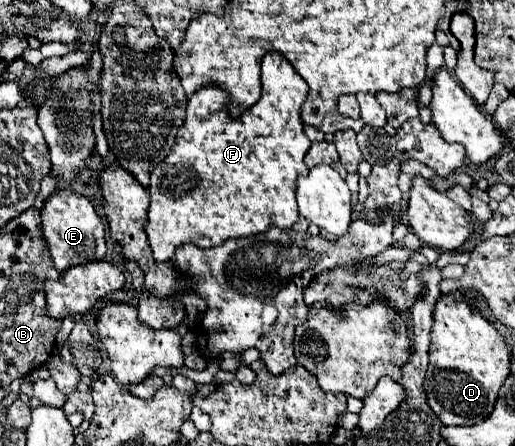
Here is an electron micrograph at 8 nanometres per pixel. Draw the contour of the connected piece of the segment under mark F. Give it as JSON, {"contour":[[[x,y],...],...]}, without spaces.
{"contour":[[[271,51],[263,57],[261,63],[261,97],[251,109],[233,119],[229,113],[229,93],[207,85],[189,97],[187,117],[177,133],[177,141],[171,153],[151,171],[149,195],[151,205],[147,213],[147,237],[157,261],[169,261],[175,255],[175,249],[183,243],[197,247],[215,247],[227,239],[249,237],[255,233],[267,231],[271,225],[279,229],[291,229],[299,217],[295,201],[295,181],[299,175],[305,175],[309,169],[303,163],[305,153],[311,147],[311,141],[303,133],[303,121],[299,109],[307,97],[307,83],[303,77],[289,65],[289,61]]]}

